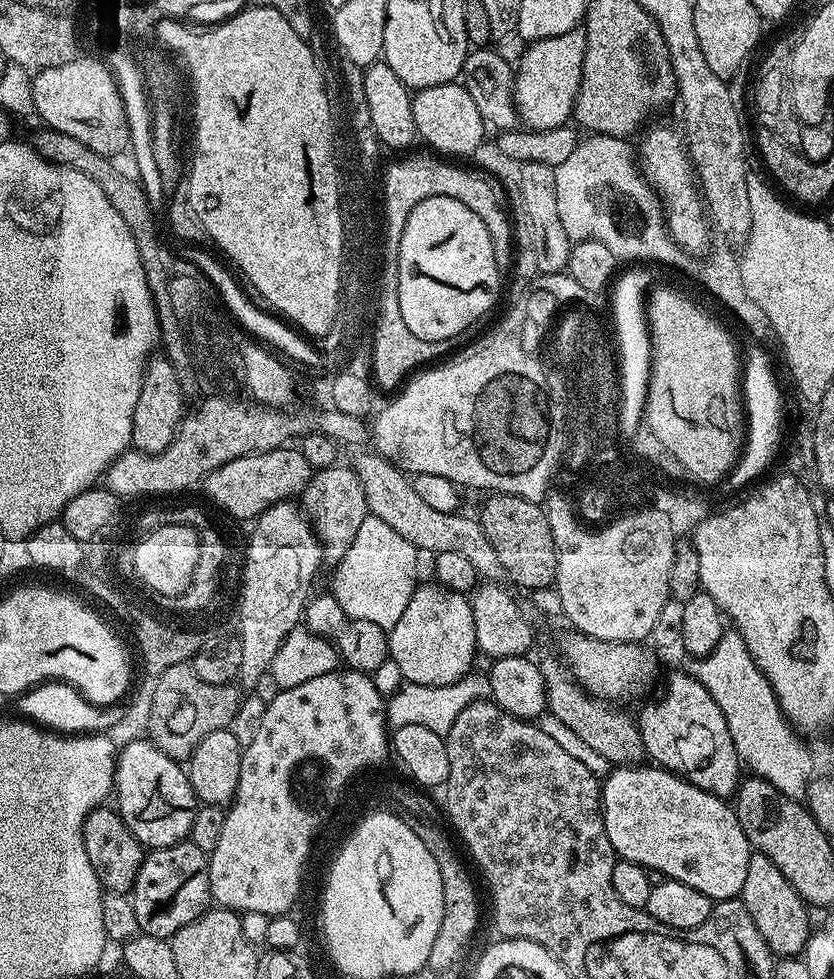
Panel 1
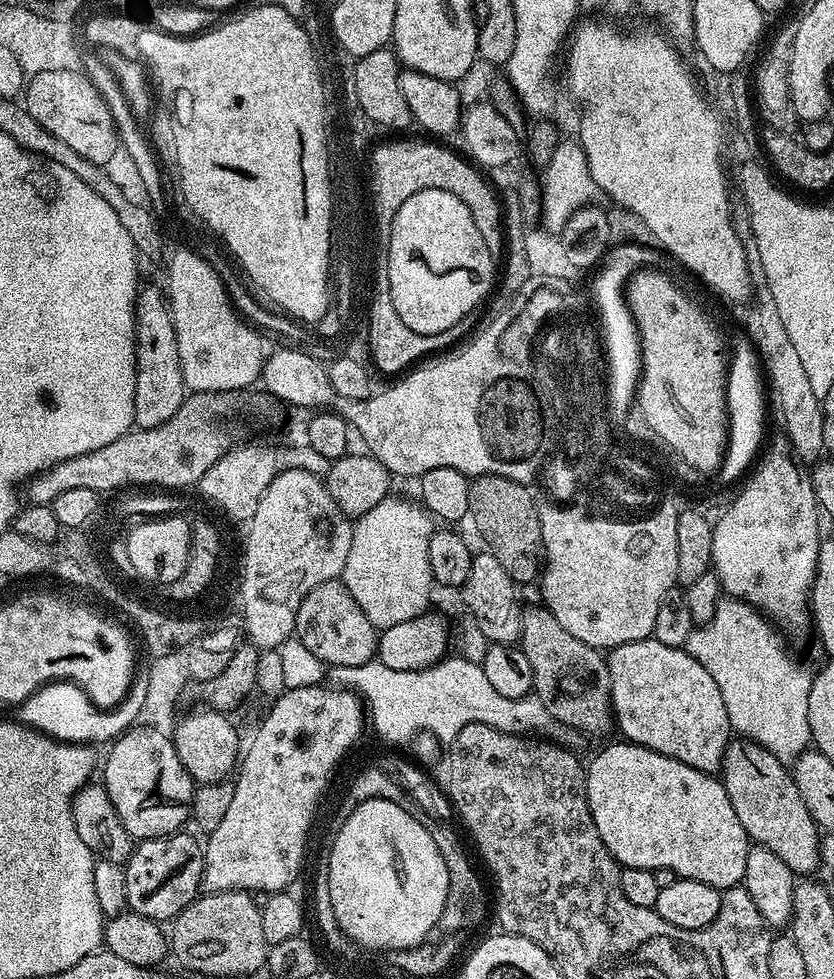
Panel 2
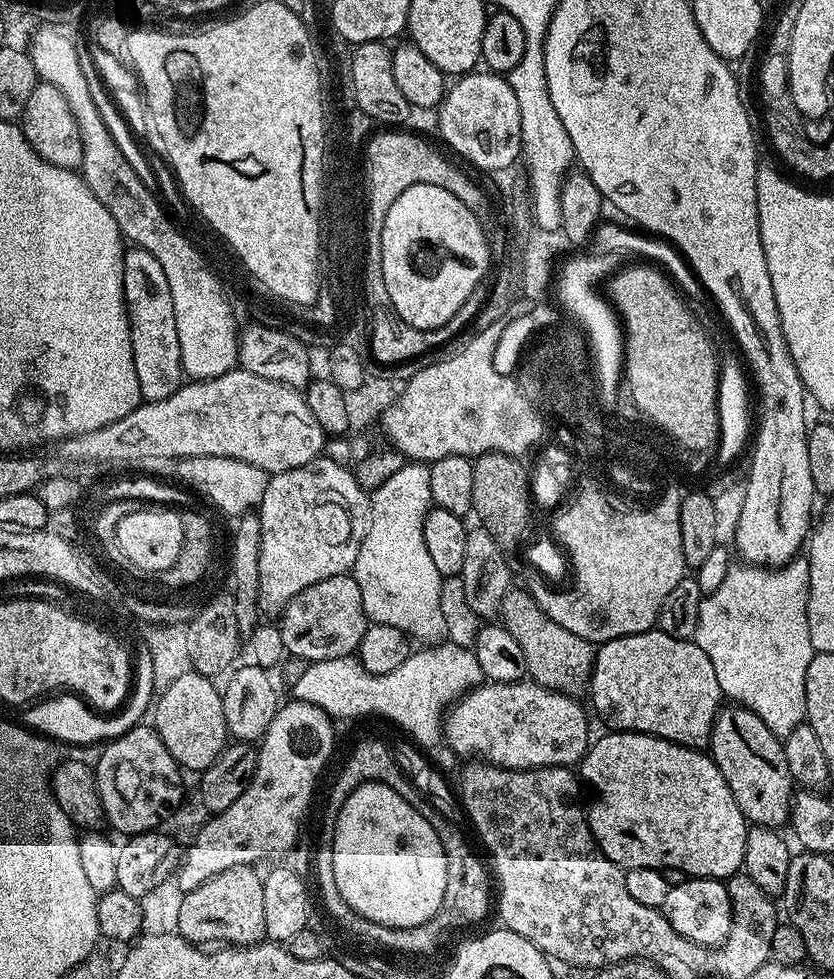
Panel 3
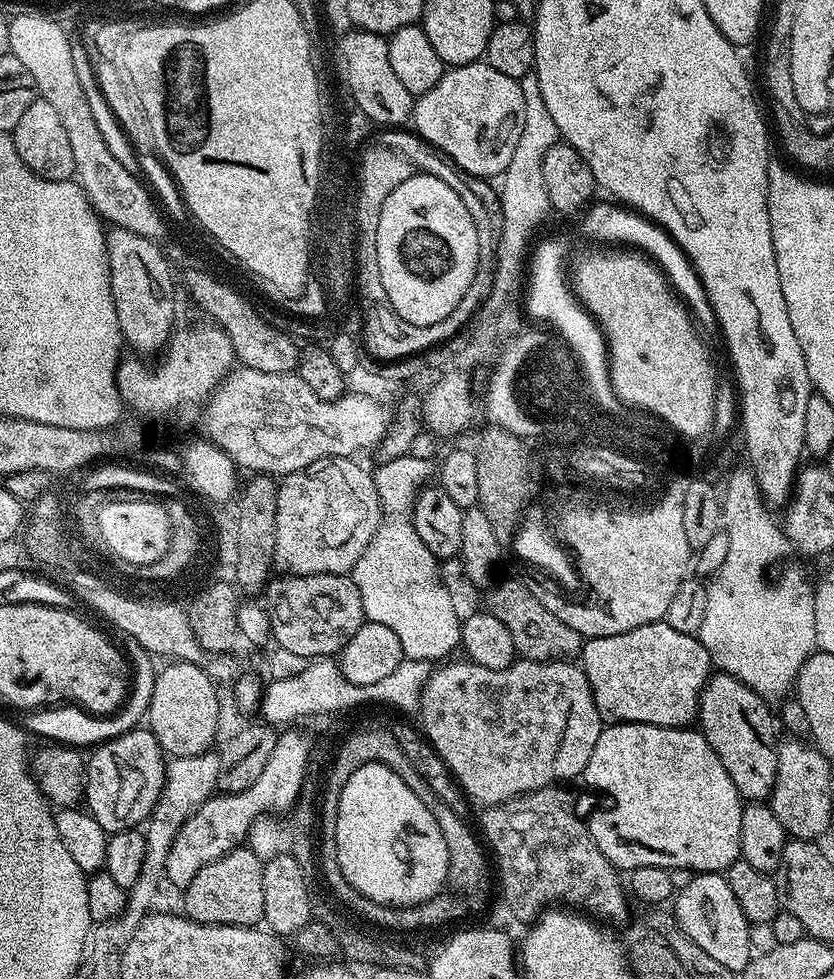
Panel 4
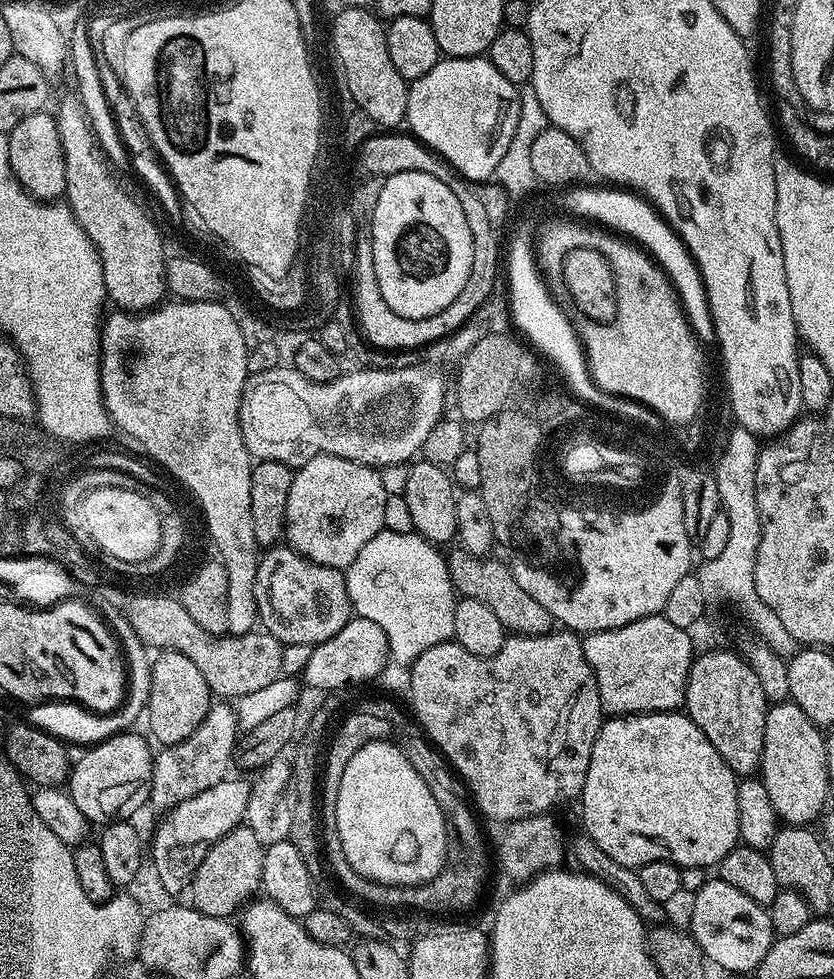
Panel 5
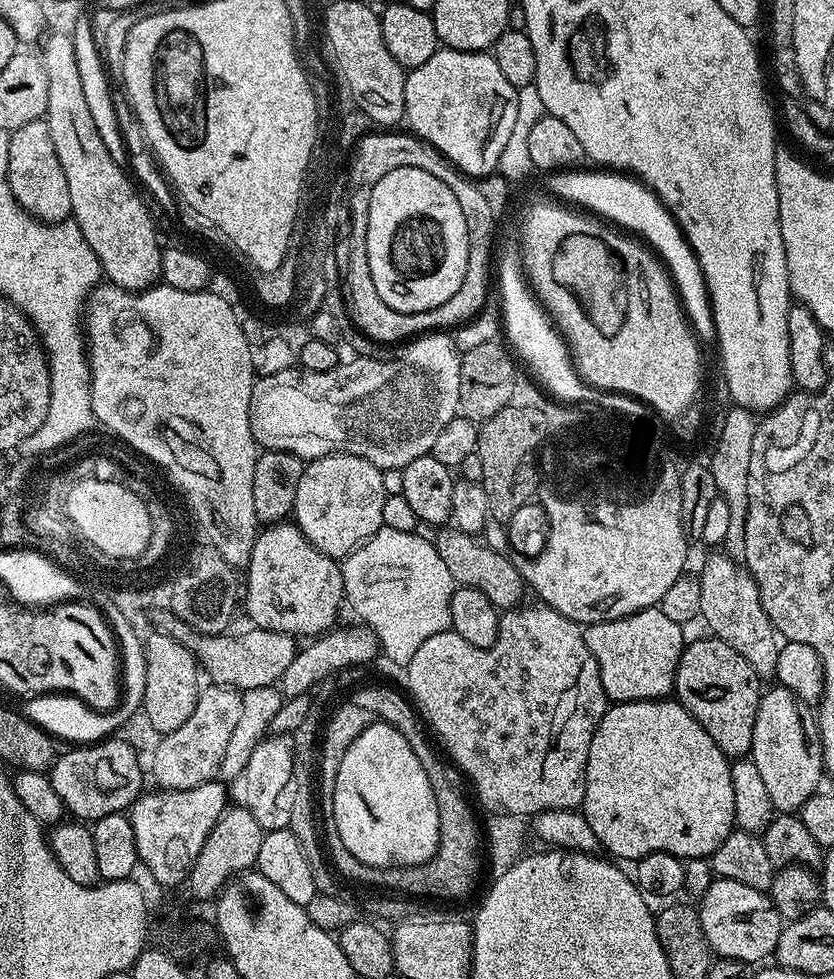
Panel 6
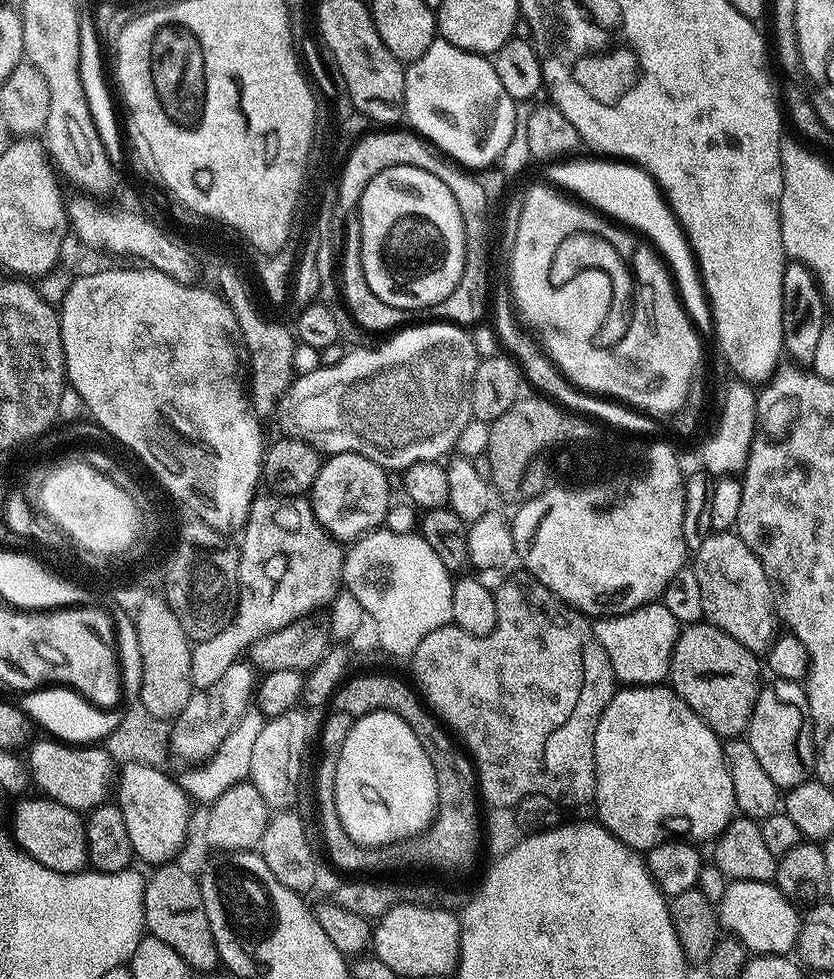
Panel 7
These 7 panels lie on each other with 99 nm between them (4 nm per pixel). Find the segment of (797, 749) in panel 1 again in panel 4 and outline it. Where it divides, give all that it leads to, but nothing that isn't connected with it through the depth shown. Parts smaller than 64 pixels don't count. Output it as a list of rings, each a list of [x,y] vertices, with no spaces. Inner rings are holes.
[[[747,467],[740,472],[740,477],[727,477],[722,488],[722,530],[730,538],[730,551],[726,553],[726,562],[718,566],[714,575],[707,577],[706,615],[698,639],[710,654],[713,665],[721,672],[728,672],[734,678],[746,682],[769,702],[775,702],[779,696],[793,691],[796,676],[802,670],[806,658],[817,651],[816,627],[814,626],[814,595],[811,591],[803,592],[804,580],[796,572],[788,572],[777,584],[771,584],[764,575],[775,560],[780,560],[794,545],[787,540],[781,525],[766,512],[766,501],[760,495],[756,476]]]

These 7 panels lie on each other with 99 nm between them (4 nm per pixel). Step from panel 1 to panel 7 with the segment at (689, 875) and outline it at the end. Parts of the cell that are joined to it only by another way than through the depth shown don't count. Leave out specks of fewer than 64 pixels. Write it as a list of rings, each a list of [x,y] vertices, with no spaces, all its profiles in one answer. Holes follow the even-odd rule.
[[[658,684],[624,686],[613,694],[610,702],[604,708],[603,714],[598,718],[598,726],[594,730],[594,766],[596,767],[595,819],[606,830],[610,830],[610,834],[614,834],[614,838],[618,838],[631,848],[650,849],[655,844],[661,844],[663,840],[669,839],[670,834],[676,838],[687,838],[692,842],[701,842],[700,840],[712,842],[726,830],[726,826],[734,819],[736,812],[734,782],[730,782],[730,770],[724,761],[724,745],[721,737],[712,732],[702,717],[694,714],[694,710],[690,710],[690,706],[677,692],[673,692],[671,687]]]

